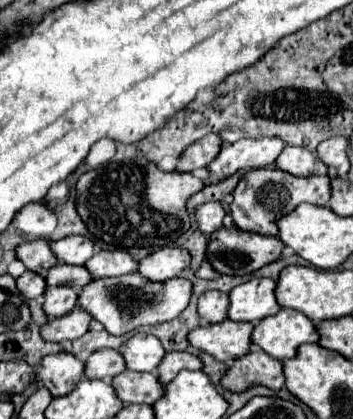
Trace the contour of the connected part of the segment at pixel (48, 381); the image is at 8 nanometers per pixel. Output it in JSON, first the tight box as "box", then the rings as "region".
{"box":[37,352,83,398],"region":[[[59,352],[41,360],[37,382],[41,382],[53,398],[71,392],[79,380],[83,380],[83,362],[73,354]]]}

